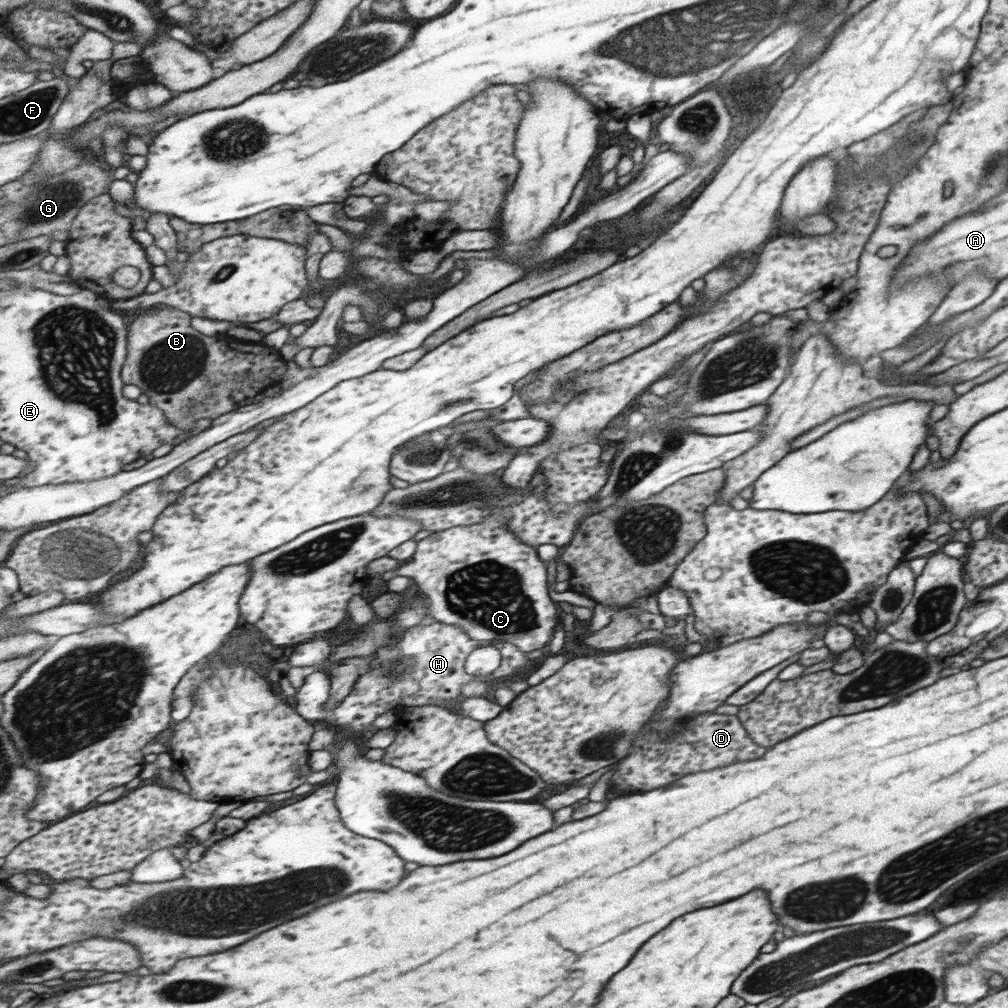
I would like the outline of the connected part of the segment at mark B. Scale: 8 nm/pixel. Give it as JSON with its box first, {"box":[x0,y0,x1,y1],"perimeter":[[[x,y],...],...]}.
{"box":[122,306,285,430],"perimeter":[[[169,306],[157,308],[157,310],[149,312],[149,314],[139,315],[129,324],[129,354],[128,360],[125,361],[125,366],[122,370],[124,384],[135,384],[139,386],[149,398],[150,404],[157,406],[159,410],[163,410],[168,420],[174,426],[178,426],[183,430],[192,430],[196,427],[197,420],[191,420],[189,418],[191,416],[191,408],[186,405],[191,404],[191,400],[205,397],[203,388],[215,376],[215,370],[217,372],[223,372],[223,374],[229,374],[233,362],[245,362],[247,360],[247,352],[253,354],[253,360],[265,360],[265,366],[269,370],[275,368],[275,362],[279,362],[279,359],[281,359],[281,366],[283,366],[283,361],[285,361],[281,358],[279,350],[275,347],[269,347],[262,342],[248,343],[224,334],[205,336],[191,326],[191,317],[189,313]]]}

